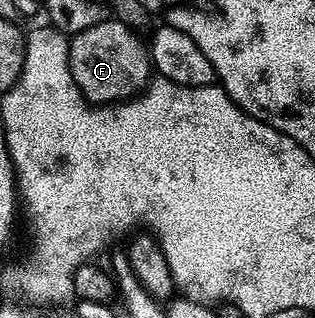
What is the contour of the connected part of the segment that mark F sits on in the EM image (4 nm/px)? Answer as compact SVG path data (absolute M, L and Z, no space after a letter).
M104 20L74 35L67 47L71 75L91 104L120 104L146 91L153 78L148 47L136 31L118 20Z

